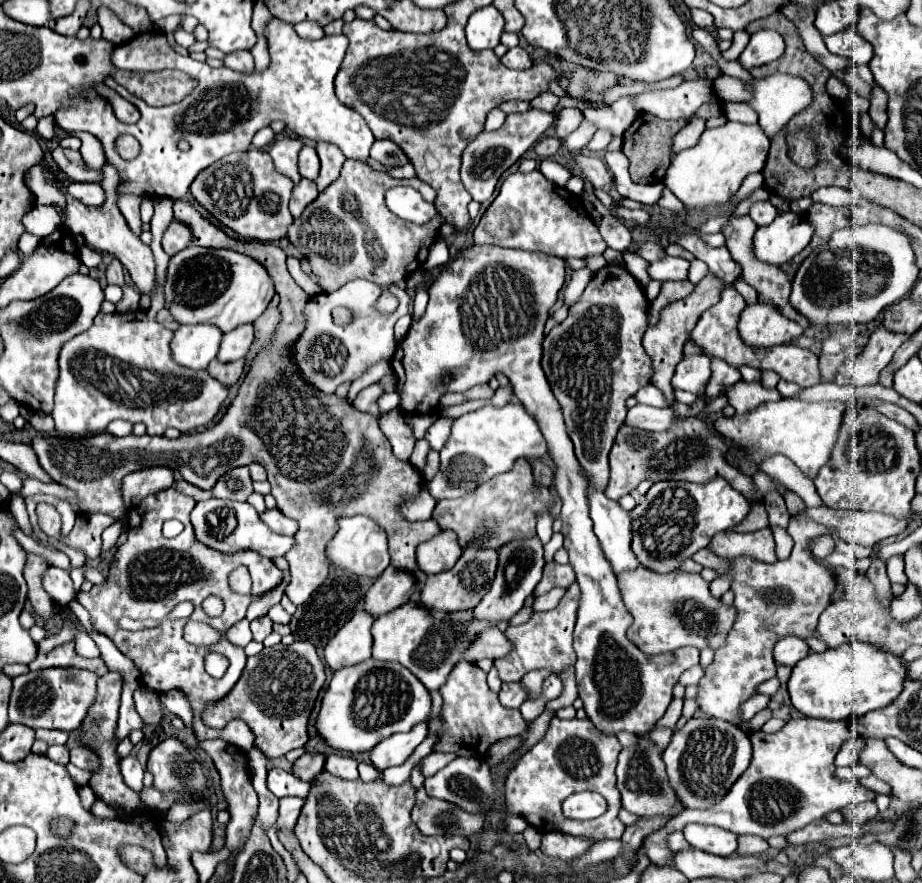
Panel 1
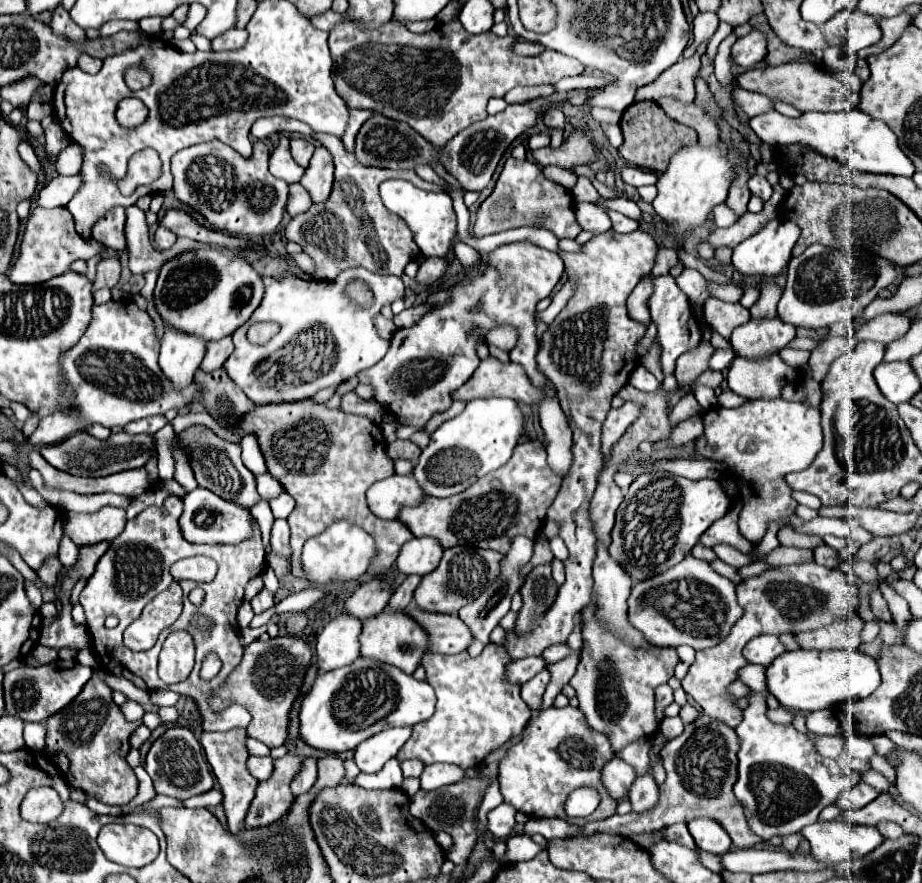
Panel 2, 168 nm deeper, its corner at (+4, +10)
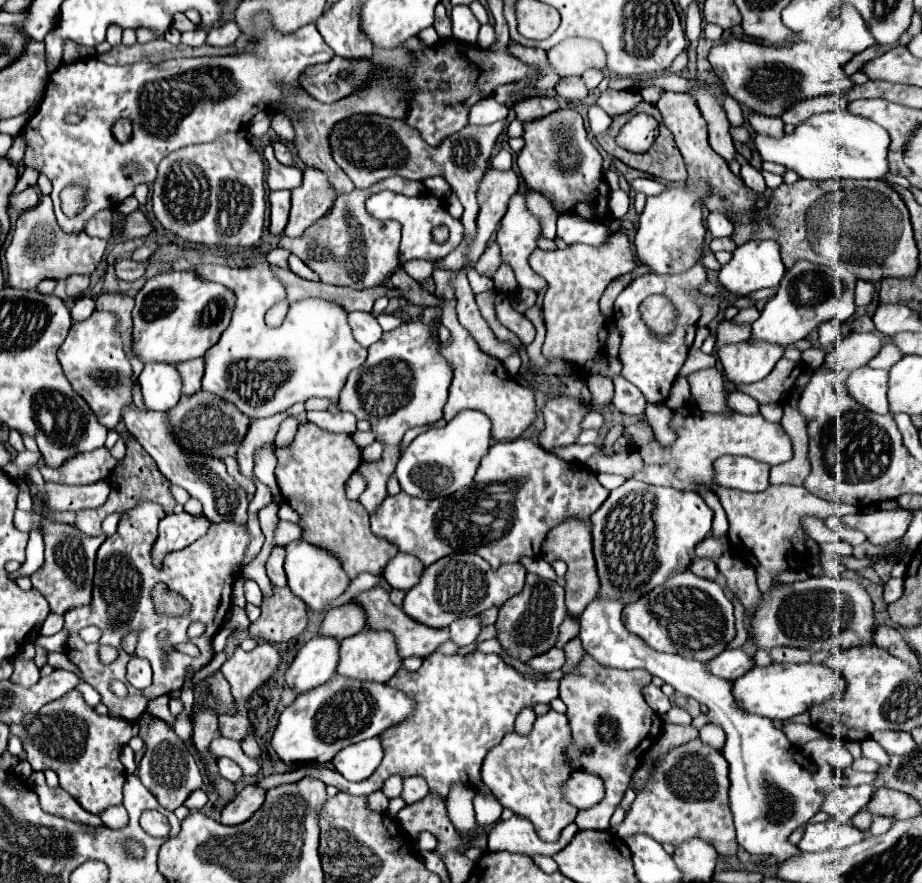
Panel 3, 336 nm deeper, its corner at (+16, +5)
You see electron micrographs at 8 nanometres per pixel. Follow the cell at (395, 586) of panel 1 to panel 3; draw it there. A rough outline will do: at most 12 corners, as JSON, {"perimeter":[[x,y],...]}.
{"perimeter":[[360,605],[326,613],[318,635],[342,641],[364,631]]}

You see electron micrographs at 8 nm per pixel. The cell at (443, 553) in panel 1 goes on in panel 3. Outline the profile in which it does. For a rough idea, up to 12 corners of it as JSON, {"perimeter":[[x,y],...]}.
{"perimeter":[[398,553],[384,569],[392,589],[408,591],[422,577],[422,563]]}

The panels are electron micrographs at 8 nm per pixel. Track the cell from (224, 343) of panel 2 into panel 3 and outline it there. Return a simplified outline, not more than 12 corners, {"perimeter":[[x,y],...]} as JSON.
{"perimeter":[[204,361],[176,365],[182,377],[182,395],[200,391]]}

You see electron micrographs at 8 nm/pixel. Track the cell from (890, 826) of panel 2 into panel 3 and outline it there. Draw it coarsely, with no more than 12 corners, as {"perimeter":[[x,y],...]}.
{"perimeter":[[880,815],[874,819],[870,833],[880,835],[890,829],[892,817]]}

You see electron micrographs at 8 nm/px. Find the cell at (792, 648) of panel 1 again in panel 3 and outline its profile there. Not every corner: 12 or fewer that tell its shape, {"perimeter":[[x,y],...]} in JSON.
{"perimeter":[[726,649],[706,671],[736,681],[754,667],[744,649]]}

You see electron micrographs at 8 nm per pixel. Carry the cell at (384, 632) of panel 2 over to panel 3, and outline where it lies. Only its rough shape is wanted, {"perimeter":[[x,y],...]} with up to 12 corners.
{"perimeter":[[388,631],[340,641],[336,673],[386,683],[402,659]]}

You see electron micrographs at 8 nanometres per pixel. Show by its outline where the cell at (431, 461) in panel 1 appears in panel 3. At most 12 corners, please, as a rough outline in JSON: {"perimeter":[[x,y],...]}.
{"perimeter":[[374,441],[362,449],[362,461],[378,461],[382,443]]}

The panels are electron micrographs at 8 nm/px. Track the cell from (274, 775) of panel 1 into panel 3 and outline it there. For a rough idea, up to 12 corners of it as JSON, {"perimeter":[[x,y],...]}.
{"perimeter":[[228,757],[216,759],[218,773],[226,781],[236,783],[240,769]]}

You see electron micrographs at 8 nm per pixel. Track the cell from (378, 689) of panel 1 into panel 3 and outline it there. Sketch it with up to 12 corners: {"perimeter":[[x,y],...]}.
{"perimeter":[[334,675],[282,711],[272,747],[322,765],[412,715],[386,683]]}

